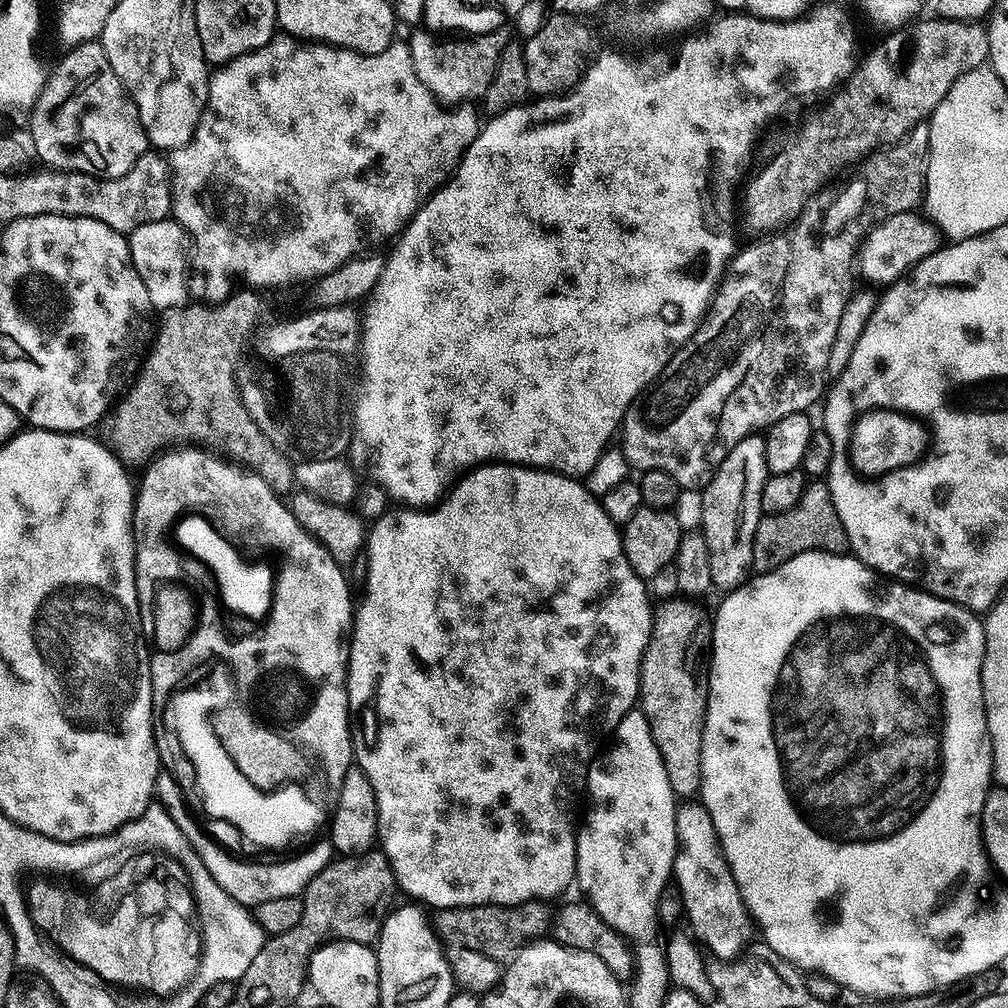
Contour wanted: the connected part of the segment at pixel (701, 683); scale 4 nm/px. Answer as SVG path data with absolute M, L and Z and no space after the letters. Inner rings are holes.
M673 598L663 601L655 609L650 642L646 646L640 663L638 708L643 712L646 722L650 722L650 734L662 754L662 762L666 766L666 778L670 778L672 792L678 798L692 798L700 791L700 775L702 774L700 751L702 750L704 719L708 709L708 681L705 665L700 665L700 655L703 652L705 655L706 645L710 640L710 624L707 619L704 621L703 614L690 604L693 603Z

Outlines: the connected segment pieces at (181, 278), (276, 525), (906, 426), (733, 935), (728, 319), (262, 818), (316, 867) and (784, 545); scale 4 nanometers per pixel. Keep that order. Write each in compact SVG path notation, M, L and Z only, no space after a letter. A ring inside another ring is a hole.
M174 218L146 222L146 226L138 226L127 233L126 239L132 255L132 265L134 270L138 270L138 278L142 278L142 286L146 286L146 294L150 294L153 309L178 308L189 303L190 260L184 257L184 247L189 247L190 237L184 227Z
M173 446L167 450L161 451L159 454L152 457L148 461L146 467L143 469L144 477L138 480L138 487L134 492L134 507L138 510L138 518L140 520L152 520L160 518L162 522L166 520L166 516L170 514L173 516L175 512L180 512L180 508L196 508L199 512L208 512L208 516L212 516L212 520L216 520L216 524L220 524L220 528L224 528L224 532L228 532L228 536L232 536L232 540L244 540L244 544L276 544L276 548L284 548L281 560L278 561L278 571L274 576L274 591L272 596L272 609L268 612L268 625L260 632L260 637L252 636L249 640L240 640L237 644L231 644L218 629L212 624L197 623L195 629L188 638L187 644L178 652L159 652L153 651L151 653L152 661L150 662L150 678L152 679L152 707L153 709L163 709L167 703L168 698L175 692L180 683L179 680L191 670L195 664L200 664L208 656L208 651L212 651L214 655L221 656L221 661L227 662L230 665L231 671L234 673L235 683L238 685L239 691L242 693L248 692L247 699L249 701L260 700L262 702L262 710L274 714L278 718L278 723L281 726L288 728L288 733L296 736L298 742L303 744L312 744L315 752L320 752L320 757L324 759L324 768L326 771L326 782L329 784L329 790L332 794L340 791L342 786L342 778L346 778L348 769L353 767L354 764L354 732L350 727L350 713L348 710L348 640L346 633L351 629L352 618L354 615L354 596L352 600L352 592L348 589L350 587L349 581L346 579L346 572L341 565L335 568L326 570L327 564L333 564L336 560L334 557L328 560L328 552L317 542L314 537L309 534L305 528L298 526L298 518L294 518L291 507L282 501L281 493L270 490L270 486L266 486L266 482L262 482L262 478L256 472L252 472L249 468L244 467L242 464L237 464L223 455L217 454L212 450L205 450L200 446Z
M877 409L857 419L849 444L849 460L861 475L878 477L919 463L929 446L930 430L922 420L905 413Z
M688 802L681 805L675 816L676 856L673 877L680 893L683 913L688 920L691 935L713 956L722 962L737 959L754 936L754 921L748 915L748 908L733 872L721 850L721 842L714 830L714 822L703 805Z
M917 124L896 143L881 146L875 152L868 153L863 160L859 161L858 167L855 169L857 172L853 174L852 180L846 181L841 186L840 192L828 192L829 190L817 192L808 201L808 212L804 210L800 212L804 215L804 220L798 220L800 224L792 221L796 226L796 228L792 226L792 232L800 232L800 228L804 228L804 232L808 232L808 240L800 240L800 244L804 244L804 248L808 248L808 252L752 252L749 245L745 245L740 251L737 251L732 258L730 268L733 273L735 271L740 273L737 276L732 276L733 274L725 275L719 288L716 289L716 296L712 299L708 312L704 315L704 323L672 355L670 362L664 367L658 379L648 385L641 392L640 397L626 410L622 425L622 436L624 432L622 451L628 459L629 469L640 468L641 473L650 470L662 470L666 474L670 474L674 478L674 482L680 484L681 489L696 488L695 490L702 490L708 485L710 478L714 478L714 474L718 470L718 466L722 466L726 454L730 454L730 450L734 450L734 446L738 446L738 442L742 442L742 438L759 433L774 422L778 422L795 412L808 412L811 409L811 404L816 399L817 403L825 395L826 382L824 384L824 380L826 381L825 373L827 373L828 363L830 362L830 346L834 346L834 334L838 334L838 321L842 319L842 314L846 310L848 297L854 292L852 276L854 280L854 265L858 260L860 242L874 225L882 223L883 220L894 214L911 212L921 203L924 194L924 172L928 168L929 151L928 124Z
M216 676L212 682L208 682L206 686L192 692L190 700L192 700L192 710L190 716L186 716L182 712L182 716L176 716L176 724L178 730L175 732L180 744L184 747L184 752L188 756L188 760L193 763L196 771L196 787L198 796L204 799L204 808L216 820L225 820L224 824L234 827L240 833L245 841L248 840L252 844L257 844L260 848L280 848L287 840L292 840L295 836L304 836L311 828L316 828L320 823L325 823L326 812L321 806L314 806L310 798L304 792L304 789L297 787L295 784L285 784L283 787L274 788L271 791L264 791L254 786L253 782L248 782L242 771L238 770L238 766L231 761L230 755L222 748L222 743L215 733L214 727L208 727L206 716L216 710L218 706L224 706L224 678Z
M161 771L156 780L154 796L158 803L170 814L170 818L174 818L178 830L182 830L182 834L186 834L186 838L190 838L190 846L194 846L194 850L198 850L198 858L202 858L206 870L210 870L214 882L218 886L222 886L222 890L226 890L226 894L230 894L230 898L234 898L234 902L239 904L255 906L262 902L270 902L274 898L300 896L304 887L334 859L332 841L324 838L317 844L310 845L305 852L300 852L297 856L290 857L289 860L280 860L277 864L251 864L248 860L239 860L239 855L227 850L223 843L217 842L215 844L196 825L195 818L188 813L188 808L184 805L186 795L169 772Z
M808 482L804 485L802 498L798 498L798 506L790 506L786 514L761 515L758 530L754 530L752 572L772 572L778 566L790 562L790 558L807 552L844 554L848 551L846 530L842 530L842 518L838 518L838 510L834 510L834 498L830 498L827 483Z

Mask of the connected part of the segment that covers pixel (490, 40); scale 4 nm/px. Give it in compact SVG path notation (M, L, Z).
M503 26L496 32L480 35L460 34L454 38L457 40L447 40L447 35L437 34L435 31L416 32L410 39L416 73L442 102L456 106L461 102L479 101L494 78L502 50L510 43L507 30Z

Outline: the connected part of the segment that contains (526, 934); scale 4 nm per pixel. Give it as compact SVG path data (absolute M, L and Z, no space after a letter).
M547 903L483 904L473 908L446 908L439 913L438 935L457 985L475 994L487 994L504 977L504 970L529 942L535 942L552 927L553 909Z

